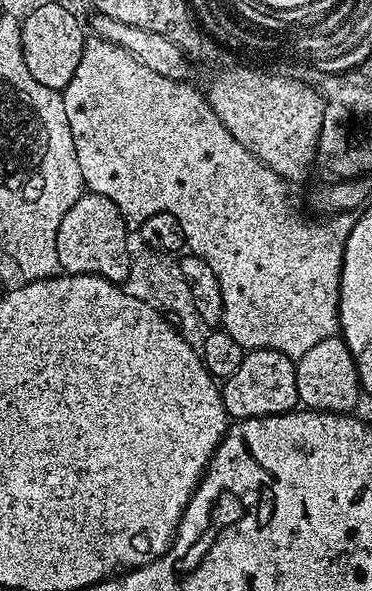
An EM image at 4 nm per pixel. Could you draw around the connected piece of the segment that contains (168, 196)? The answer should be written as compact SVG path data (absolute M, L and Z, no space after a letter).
M95 36L84 45L83 55L81 56L81 64L77 64L77 72L73 72L73 80L69 80L67 87L61 91L63 95L63 103L65 104L65 116L69 116L69 128L73 132L73 148L77 148L77 164L81 164L81 176L83 177L83 185L90 193L100 194L109 200L113 200L113 204L117 204L117 208L121 212L121 216L126 220L128 227L138 228L145 220L149 220L149 216L153 216L157 212L170 212L173 216L177 216L177 224L181 224L181 232L185 232L185 246L190 253L197 255L205 260L205 264L209 264L209 268L213 268L213 276L217 276L217 284L221 284L221 304L223 305L222 329L229 332L229 336L233 336L233 340L237 340L237 344L241 344L244 351L248 350L276 350L285 356L298 360L301 356L305 356L305 352L309 352L309 348L313 348L316 344L321 344L321 340L336 337L340 333L339 325L339 286L343 283L343 247L345 242L333 236L327 224L319 221L314 217L306 218L305 215L299 214L297 207L291 203L291 198L287 195L289 190L288 183L277 176L277 172L273 172L261 161L257 156L253 156L253 152L249 152L249 148L245 148L245 144L237 144L237 139L233 137L233 132L229 132L229 128L225 128L225 124L221 124L221 120L217 120L217 112L213 112L213 108L207 103L206 93L202 89L199 90L195 86L190 86L190 81L180 80L177 78L166 78L165 76L157 76L157 72L153 72L153 68L145 68L145 64L141 64L141 60L137 60L125 48L121 48L117 44L107 42L105 39Z

